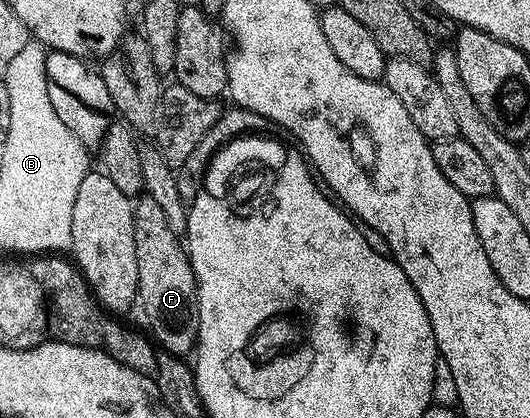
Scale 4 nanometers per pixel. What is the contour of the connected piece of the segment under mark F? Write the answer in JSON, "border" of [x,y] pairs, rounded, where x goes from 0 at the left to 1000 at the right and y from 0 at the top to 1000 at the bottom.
{"border":[[[277,462],[255,478],[253,608],[260,615],[260,734],[279,761],[285,809],[323,849],[364,847],[377,799],[377,722],[370,718],[370,665],[342,565],[321,548],[306,500]]]}

